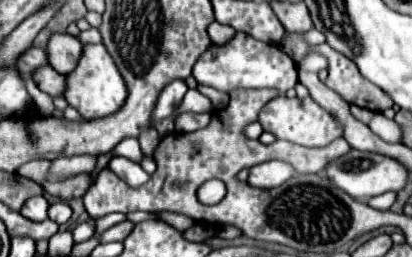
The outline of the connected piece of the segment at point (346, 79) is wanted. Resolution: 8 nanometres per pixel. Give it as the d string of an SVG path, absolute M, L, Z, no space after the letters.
M320 44L314 50L328 58L328 80L324 84L338 92L348 104L356 104L360 108L368 108L374 112L392 108L394 102L390 100L390 96L382 88L366 80L358 72L358 66L350 62L350 58L342 56L328 44Z

